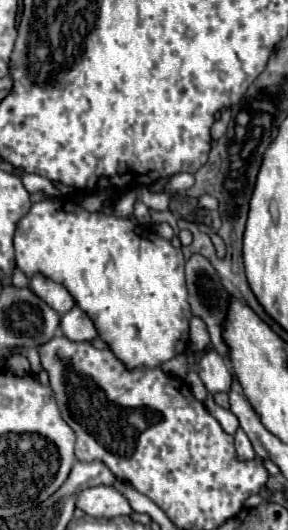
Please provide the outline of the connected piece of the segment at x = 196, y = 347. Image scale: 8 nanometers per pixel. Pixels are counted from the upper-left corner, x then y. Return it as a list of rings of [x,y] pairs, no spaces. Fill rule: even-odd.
[[[192,317],[190,319],[190,349],[194,353],[204,353],[210,345],[210,337],[208,337],[208,329],[202,323],[202,319]]]

